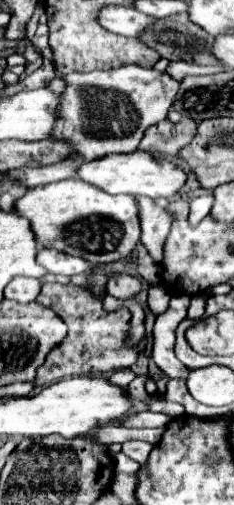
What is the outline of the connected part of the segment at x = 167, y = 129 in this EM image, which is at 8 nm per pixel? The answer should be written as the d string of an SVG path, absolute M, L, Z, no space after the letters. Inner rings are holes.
M184 117L180 123L172 123L168 119L148 127L144 139L140 143L140 151L148 151L152 155L160 155L162 159L174 159L176 153L186 147L196 135L198 123L194 119Z

